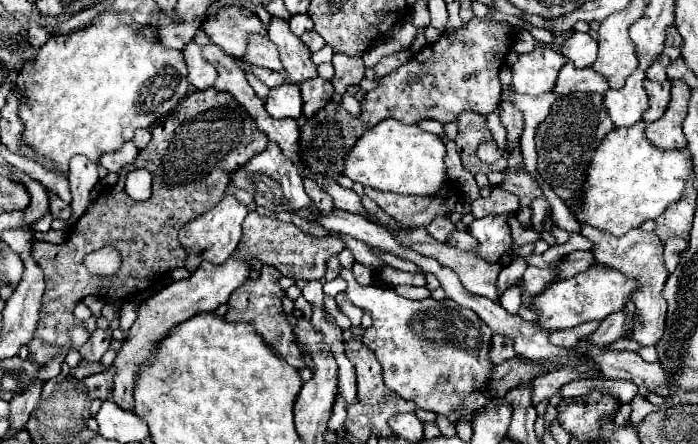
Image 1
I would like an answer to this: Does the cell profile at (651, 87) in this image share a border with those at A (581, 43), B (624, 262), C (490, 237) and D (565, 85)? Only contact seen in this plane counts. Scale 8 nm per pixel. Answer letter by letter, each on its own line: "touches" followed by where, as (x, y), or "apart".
A: apart
B: apart
C: apart
D: apart

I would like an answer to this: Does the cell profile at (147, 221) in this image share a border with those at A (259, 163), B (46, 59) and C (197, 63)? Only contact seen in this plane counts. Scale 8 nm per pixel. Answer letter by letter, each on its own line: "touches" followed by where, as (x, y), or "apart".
A: touches (245, 162)
B: touches (171, 110)
C: touches (202, 89)

